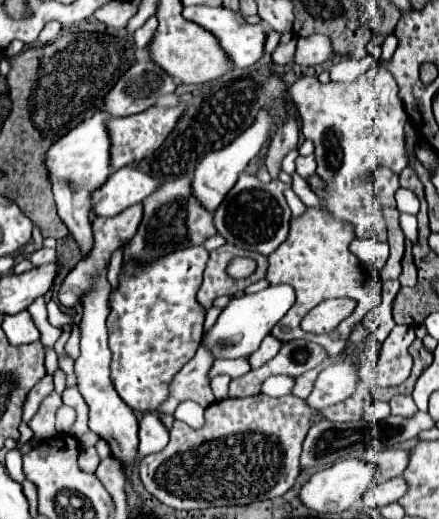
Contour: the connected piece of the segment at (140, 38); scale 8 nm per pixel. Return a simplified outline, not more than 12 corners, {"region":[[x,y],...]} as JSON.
{"region":[[155,19],[135,31],[133,39],[139,49],[147,49],[153,37]]}

